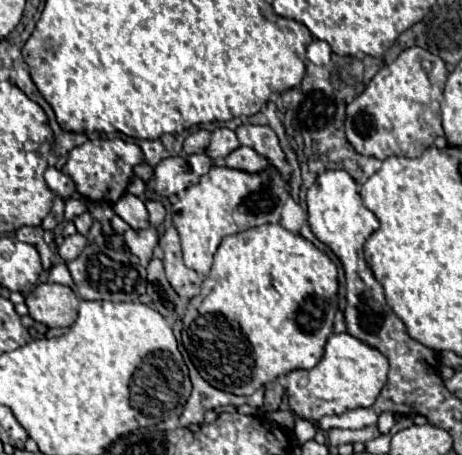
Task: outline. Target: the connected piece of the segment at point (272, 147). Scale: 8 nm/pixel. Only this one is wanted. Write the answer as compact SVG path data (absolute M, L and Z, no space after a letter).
M243 124L236 127L236 137L240 145L252 147L258 155L266 157L276 169L284 165L284 153L280 149L276 133L268 125Z

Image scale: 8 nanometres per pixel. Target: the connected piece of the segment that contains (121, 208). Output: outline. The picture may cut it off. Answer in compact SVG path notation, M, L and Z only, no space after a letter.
M130 193L124 195L114 203L114 213L122 217L132 229L148 229L150 221L148 221L148 211L144 201L140 201L136 195Z

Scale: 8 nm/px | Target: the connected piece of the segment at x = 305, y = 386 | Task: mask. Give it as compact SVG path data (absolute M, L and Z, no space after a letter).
M332 333L324 347L324 357L304 375L308 381L302 381L302 369L294 369L286 375L288 405L298 417L318 421L324 415L342 415L350 409L374 405L380 389L386 383L388 359L378 349L366 345L350 333Z

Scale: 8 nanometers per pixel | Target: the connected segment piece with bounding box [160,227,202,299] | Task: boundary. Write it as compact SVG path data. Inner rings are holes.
M168 227L160 239L160 247L164 249L164 267L166 267L166 277L174 291L180 297L192 299L200 293L202 279L196 271L188 269L182 261L182 251L180 251L180 237L174 227Z

